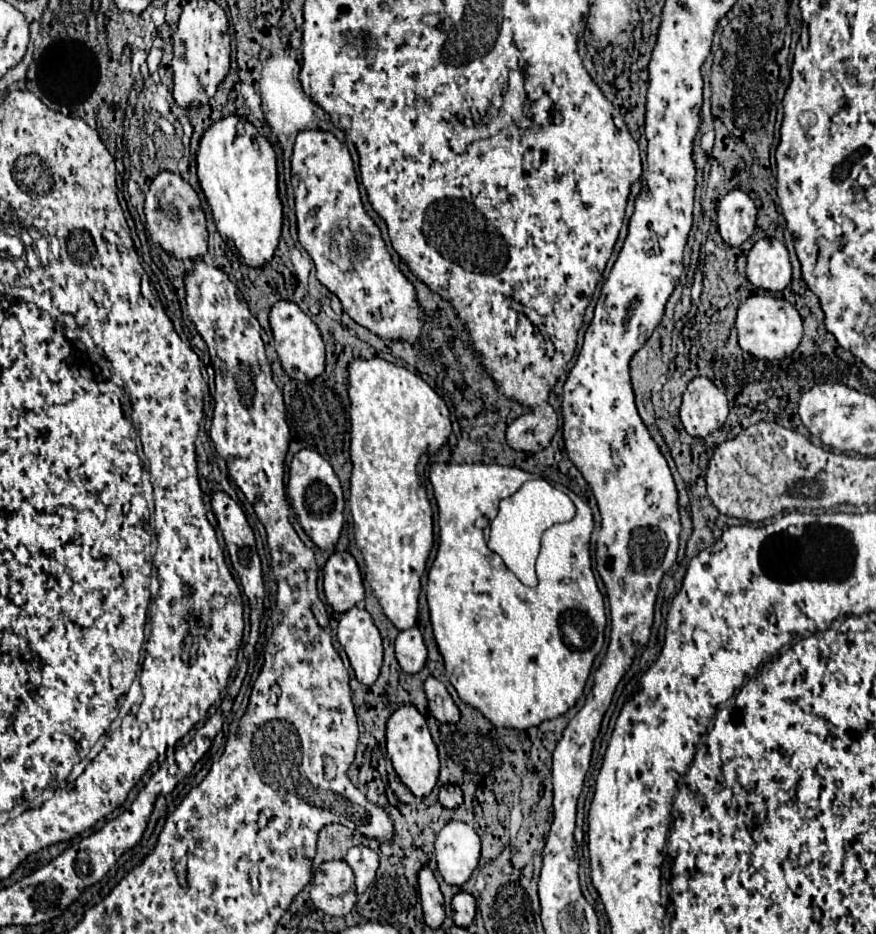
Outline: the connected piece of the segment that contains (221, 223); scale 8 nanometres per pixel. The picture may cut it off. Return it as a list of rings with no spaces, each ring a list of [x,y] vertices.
[[[237,115],[215,121],[201,137],[197,151],[197,175],[203,195],[211,207],[215,225],[225,241],[233,241],[241,261],[251,267],[263,267],[277,251],[283,203],[277,189],[277,159],[271,143],[261,143],[261,149],[253,149],[253,137],[257,129]]]

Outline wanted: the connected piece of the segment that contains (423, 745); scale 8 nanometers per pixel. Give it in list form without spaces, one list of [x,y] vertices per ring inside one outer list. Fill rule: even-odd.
[[[401,705],[391,713],[387,721],[387,755],[391,757],[393,769],[397,771],[399,779],[409,787],[411,793],[415,793],[417,797],[431,793],[439,775],[439,757],[425,717],[417,711],[415,705]]]

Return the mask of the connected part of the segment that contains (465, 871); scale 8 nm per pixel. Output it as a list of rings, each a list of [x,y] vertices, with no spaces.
[[[449,821],[435,841],[437,869],[449,885],[463,885],[481,857],[481,839],[463,821]]]

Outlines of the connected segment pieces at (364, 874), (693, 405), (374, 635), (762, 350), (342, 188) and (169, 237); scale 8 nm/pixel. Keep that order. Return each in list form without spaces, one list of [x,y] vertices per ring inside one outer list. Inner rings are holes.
[[[357,845],[357,847],[349,849],[345,861],[355,871],[357,893],[361,895],[369,887],[369,883],[375,879],[375,873],[379,869],[379,855],[365,845]]]
[[[699,375],[689,381],[679,411],[681,423],[689,435],[707,437],[711,431],[721,429],[727,413],[727,397],[715,387],[711,379]]]
[[[353,607],[343,613],[337,627],[337,639],[351,661],[355,677],[363,685],[373,685],[383,663],[383,647],[371,615],[363,607]]]
[[[749,295],[745,301],[741,301],[737,309],[735,329],[739,347],[757,359],[781,359],[785,355],[791,355],[803,335],[803,323],[797,309],[789,301],[771,295]]]
[[[305,129],[303,133],[297,135],[295,139],[295,147],[293,147],[293,159],[291,159],[291,185],[295,189],[295,213],[297,213],[297,227],[299,227],[299,243],[303,245],[303,249],[311,255],[313,263],[315,263],[315,269],[317,269],[317,279],[331,291],[339,297],[341,305],[343,305],[343,311],[355,321],[359,323],[361,327],[369,329],[373,335],[381,337],[381,339],[389,339],[389,341],[407,341],[409,345],[423,345],[427,347],[427,343],[423,341],[423,327],[425,327],[425,317],[429,317],[433,311],[429,309],[423,309],[417,301],[417,291],[413,287],[413,283],[401,273],[401,269],[393,263],[387,247],[385,247],[385,241],[381,237],[381,231],[379,227],[375,225],[375,221],[367,215],[367,211],[363,209],[363,201],[361,201],[361,193],[359,193],[359,185],[357,185],[357,177],[355,177],[355,167],[353,167],[353,161],[351,161],[351,155],[349,155],[349,149],[329,131],[321,131],[321,129]]]
[[[159,173],[153,179],[145,199],[145,217],[147,217],[147,231],[151,239],[157,245],[161,245],[167,253],[175,257],[191,257],[191,259],[205,255],[207,251],[205,215],[201,211],[197,193],[179,175]]]

